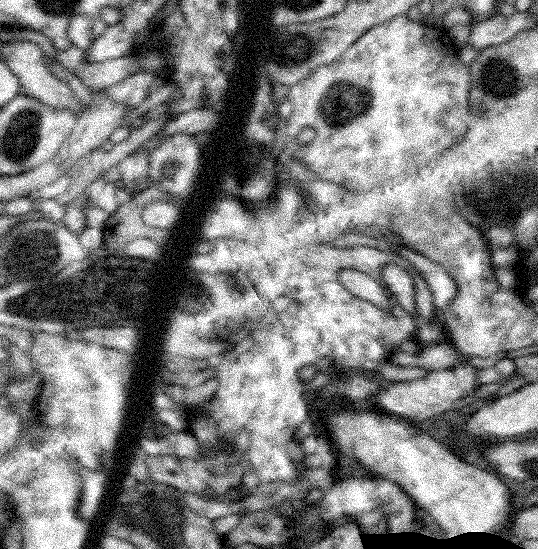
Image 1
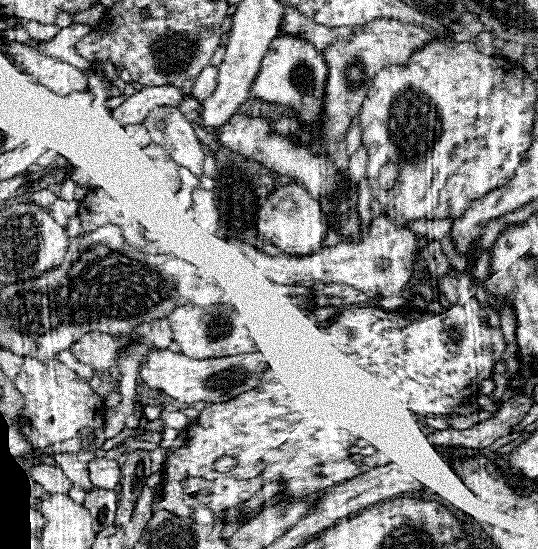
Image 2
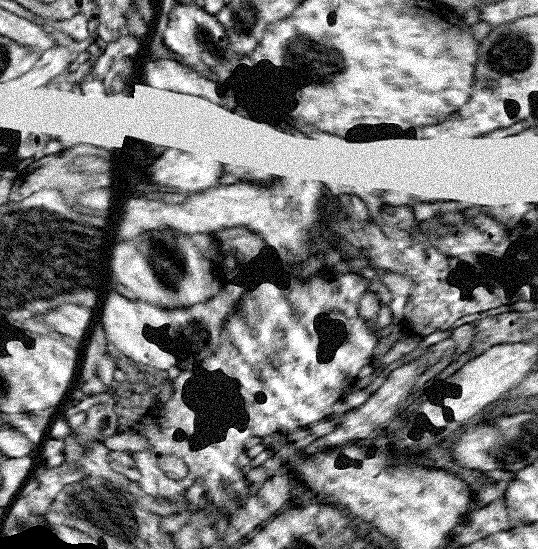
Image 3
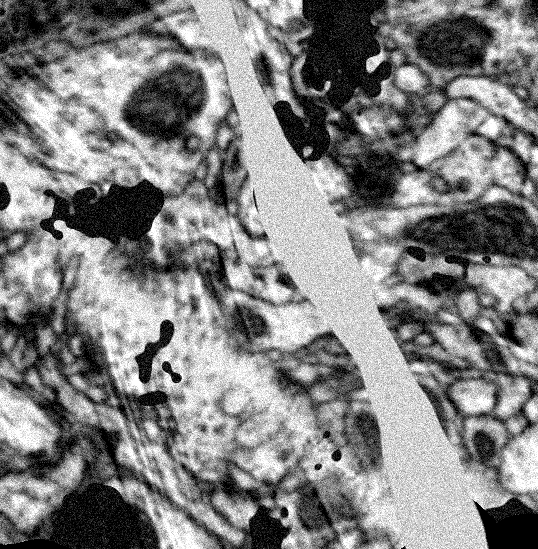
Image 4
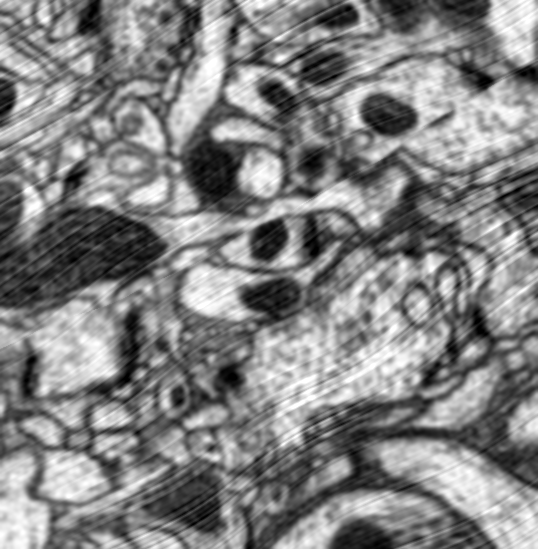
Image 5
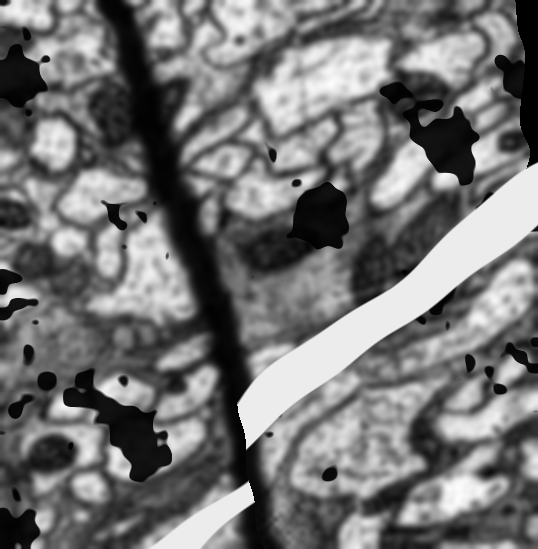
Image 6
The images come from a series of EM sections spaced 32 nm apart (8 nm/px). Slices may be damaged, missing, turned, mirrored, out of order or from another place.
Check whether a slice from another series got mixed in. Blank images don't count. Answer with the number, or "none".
6

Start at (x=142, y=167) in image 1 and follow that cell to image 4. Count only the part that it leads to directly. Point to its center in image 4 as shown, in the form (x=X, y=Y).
(x=490, y=127)

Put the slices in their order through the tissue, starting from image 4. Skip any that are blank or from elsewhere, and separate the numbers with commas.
4, 2, 3, 5, 1

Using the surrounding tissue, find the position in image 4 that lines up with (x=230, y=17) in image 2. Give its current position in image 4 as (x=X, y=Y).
(x=381, y=21)

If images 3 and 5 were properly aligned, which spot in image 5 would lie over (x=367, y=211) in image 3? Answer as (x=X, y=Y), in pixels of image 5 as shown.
(x=453, y=195)

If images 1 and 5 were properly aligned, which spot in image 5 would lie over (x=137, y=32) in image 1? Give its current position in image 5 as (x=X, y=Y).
(x=83, y=11)

